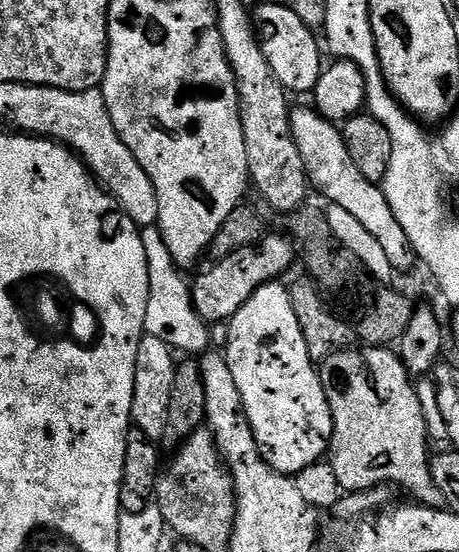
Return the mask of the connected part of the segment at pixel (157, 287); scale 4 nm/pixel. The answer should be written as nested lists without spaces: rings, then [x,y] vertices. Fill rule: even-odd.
[[[152,225],[143,227],[141,231],[141,240],[144,242],[145,256],[148,259],[149,276],[149,298],[145,317],[146,334],[163,340],[171,349],[179,353],[192,352],[194,356],[205,353],[209,349],[210,340],[213,349],[225,349],[230,331],[229,323],[215,322],[209,328],[209,325],[194,310],[189,283],[184,282],[180,274],[182,272],[177,268],[171,253],[168,252],[161,230],[157,225]]]

